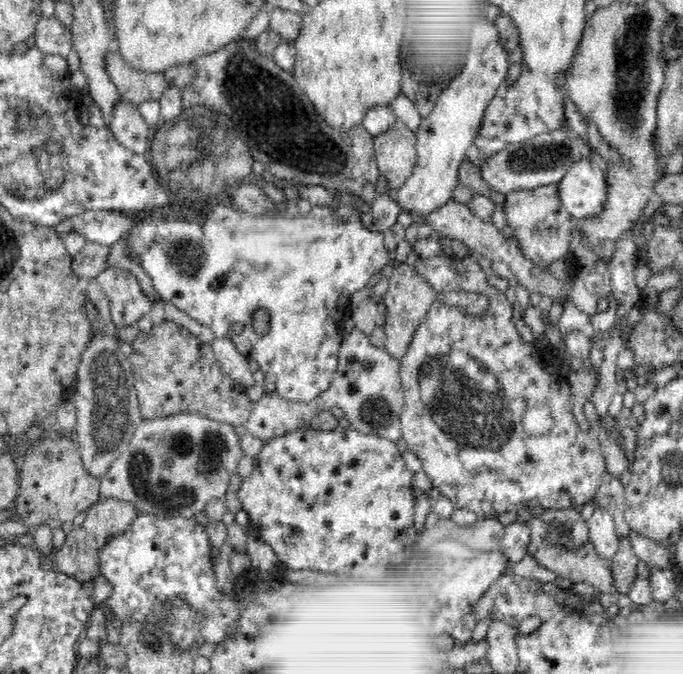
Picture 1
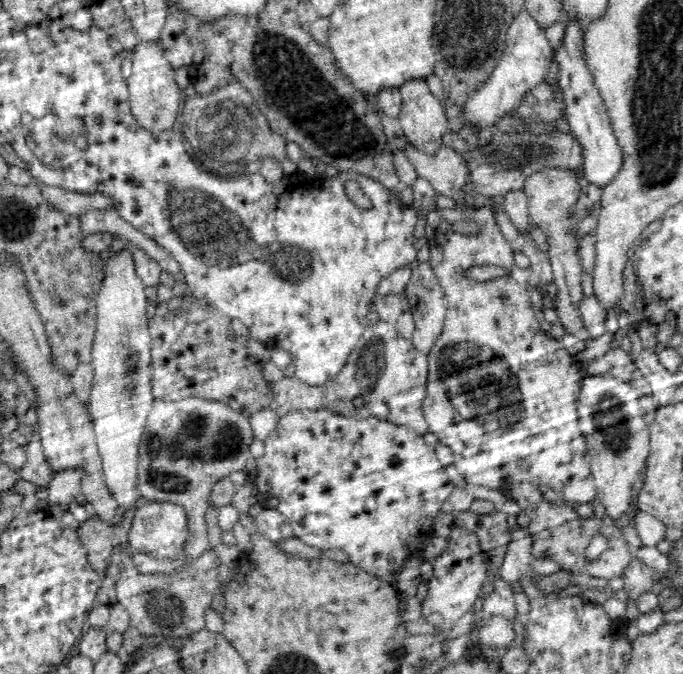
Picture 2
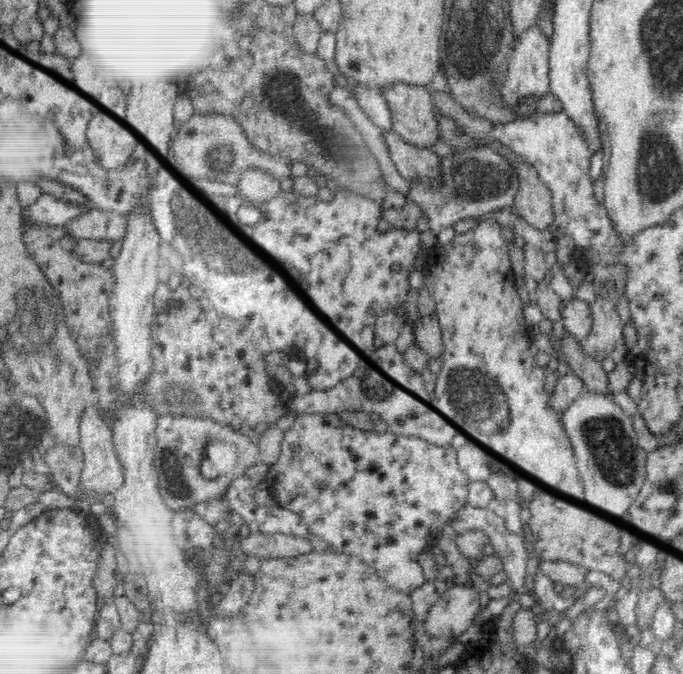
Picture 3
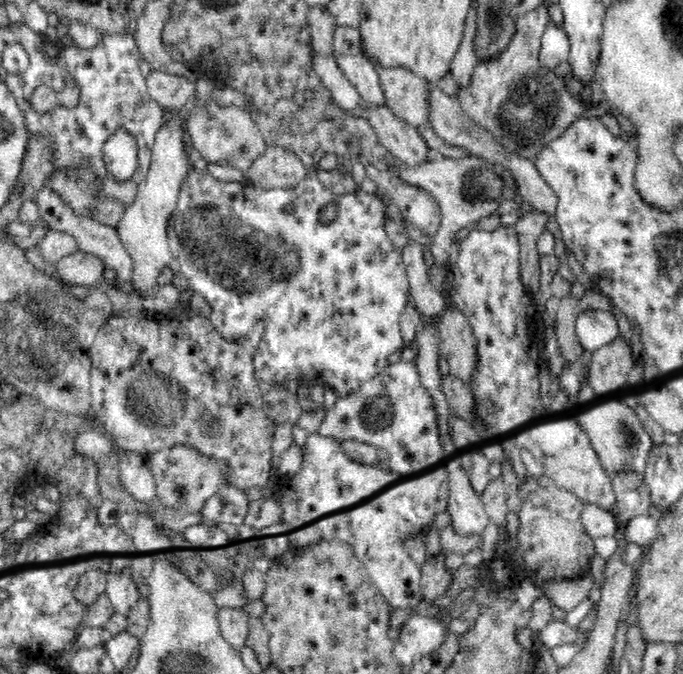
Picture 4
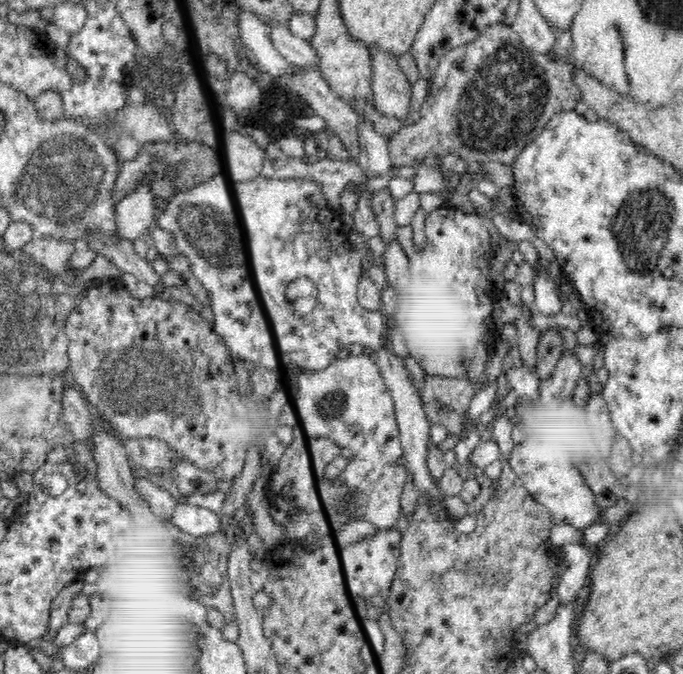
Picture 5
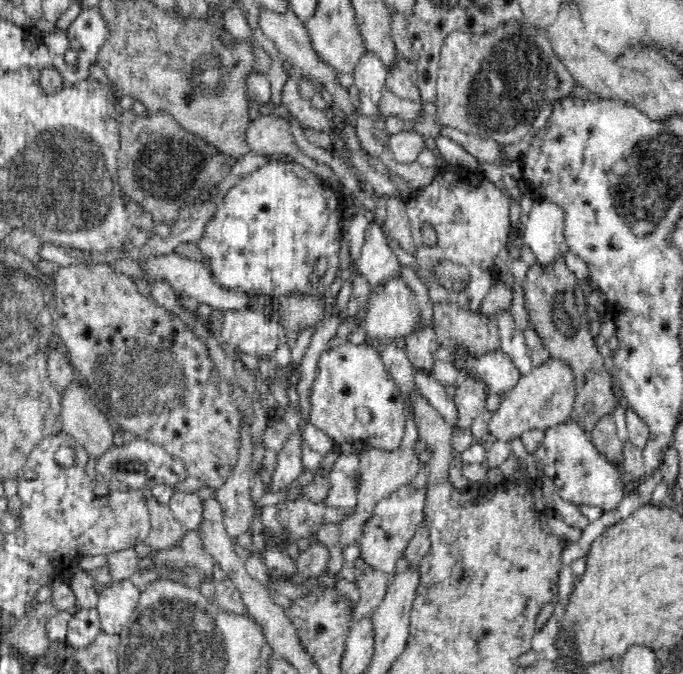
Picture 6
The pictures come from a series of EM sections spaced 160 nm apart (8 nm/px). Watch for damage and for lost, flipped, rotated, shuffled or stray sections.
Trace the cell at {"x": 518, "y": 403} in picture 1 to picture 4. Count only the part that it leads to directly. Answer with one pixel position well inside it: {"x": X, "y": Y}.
{"x": 485, "y": 284}

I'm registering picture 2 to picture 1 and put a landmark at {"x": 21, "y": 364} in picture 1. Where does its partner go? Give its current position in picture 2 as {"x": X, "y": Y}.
{"x": 44, "y": 337}

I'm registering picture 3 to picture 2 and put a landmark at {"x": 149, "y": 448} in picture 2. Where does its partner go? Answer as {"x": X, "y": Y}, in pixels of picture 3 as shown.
{"x": 164, "y": 458}

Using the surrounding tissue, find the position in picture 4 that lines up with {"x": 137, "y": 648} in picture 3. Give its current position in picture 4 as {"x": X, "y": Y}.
{"x": 137, "y": 644}

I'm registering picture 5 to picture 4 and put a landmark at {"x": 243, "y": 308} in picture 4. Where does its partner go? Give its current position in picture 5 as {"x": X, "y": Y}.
{"x": 232, "y": 293}

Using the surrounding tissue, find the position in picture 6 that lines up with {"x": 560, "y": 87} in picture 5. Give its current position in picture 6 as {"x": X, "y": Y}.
{"x": 564, "y": 68}

